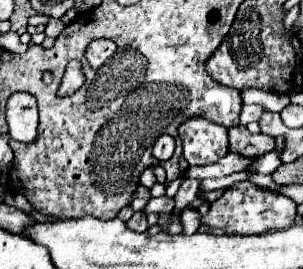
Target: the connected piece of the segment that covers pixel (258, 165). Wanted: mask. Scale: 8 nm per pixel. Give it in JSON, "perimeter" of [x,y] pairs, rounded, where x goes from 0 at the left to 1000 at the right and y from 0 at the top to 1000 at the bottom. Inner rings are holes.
{"perimeter":[[[914,517],[908,554],[894,554],[888,569],[861,576],[855,591],[828,599],[822,628],[861,647],[898,647],[927,610],[927,569],[934,569],[934,517]]]}

